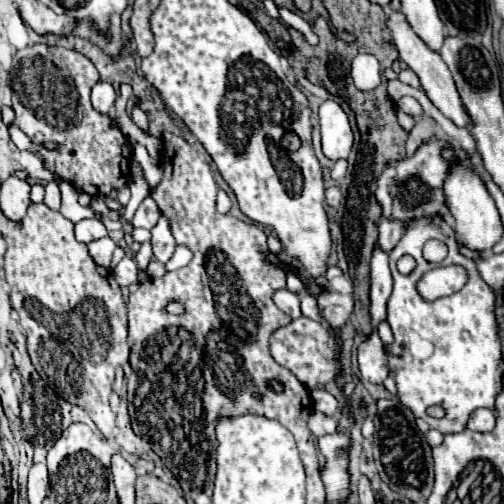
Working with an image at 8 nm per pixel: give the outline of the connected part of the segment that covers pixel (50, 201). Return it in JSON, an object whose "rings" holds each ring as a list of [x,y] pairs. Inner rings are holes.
{"rings":[[[46,183],[46,197],[44,197],[44,203],[52,209],[58,209],[60,207],[60,189],[56,183]]]}

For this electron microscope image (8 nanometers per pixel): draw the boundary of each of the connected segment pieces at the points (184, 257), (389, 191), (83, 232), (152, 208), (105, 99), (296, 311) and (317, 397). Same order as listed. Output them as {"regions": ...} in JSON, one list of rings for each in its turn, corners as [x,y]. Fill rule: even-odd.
{"regions":[[[[178,245],[178,247],[176,247],[174,257],[166,263],[166,271],[176,271],[176,269],[180,269],[180,267],[188,265],[188,263],[190,263],[190,249],[186,249],[186,247]]],[[[430,139],[424,143],[416,155],[408,157],[406,161],[400,161],[394,165],[394,169],[386,169],[378,179],[376,199],[382,205],[384,215],[390,213],[390,217],[402,217],[402,221],[412,221],[418,217],[432,217],[432,215],[446,215],[446,203],[442,201],[442,181],[446,177],[446,161],[440,157],[444,141],[442,139]]],[[[82,219],[76,223],[76,239],[80,243],[90,243],[90,241],[96,241],[96,239],[102,239],[106,237],[108,231],[106,227],[102,225],[100,219]]],[[[144,199],[144,203],[136,209],[132,225],[136,228],[152,229],[156,225],[158,217],[160,217],[160,213],[158,213],[156,205],[152,203],[152,199]],[[136,219],[138,219],[138,223],[136,223]]],[[[98,83],[92,87],[92,105],[98,113],[104,113],[104,115],[110,115],[112,113],[112,107],[114,107],[114,101],[116,101],[116,91],[110,83]]],[[[280,289],[278,293],[274,293],[274,303],[276,303],[286,315],[290,315],[292,319],[302,317],[302,311],[300,311],[300,299],[298,299],[298,295],[290,293],[288,289]]],[[[324,389],[312,391],[312,403],[314,403],[314,409],[318,409],[326,415],[336,415],[336,411],[340,407],[338,399],[334,395],[330,395],[328,391],[324,391]]]]}

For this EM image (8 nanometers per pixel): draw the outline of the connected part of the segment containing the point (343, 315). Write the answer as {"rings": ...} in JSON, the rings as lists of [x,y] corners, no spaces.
{"rings":[[[326,291],[326,293],[320,293],[318,305],[322,305],[322,315],[336,329],[336,327],[342,327],[350,319],[352,309],[354,309],[354,297]]]}

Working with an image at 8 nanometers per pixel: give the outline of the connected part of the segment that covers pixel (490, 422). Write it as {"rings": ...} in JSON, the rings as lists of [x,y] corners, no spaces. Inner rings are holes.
{"rings":[[[476,409],[468,421],[468,429],[482,431],[482,433],[492,431],[494,425],[496,425],[496,417],[494,417],[492,409]]]}

